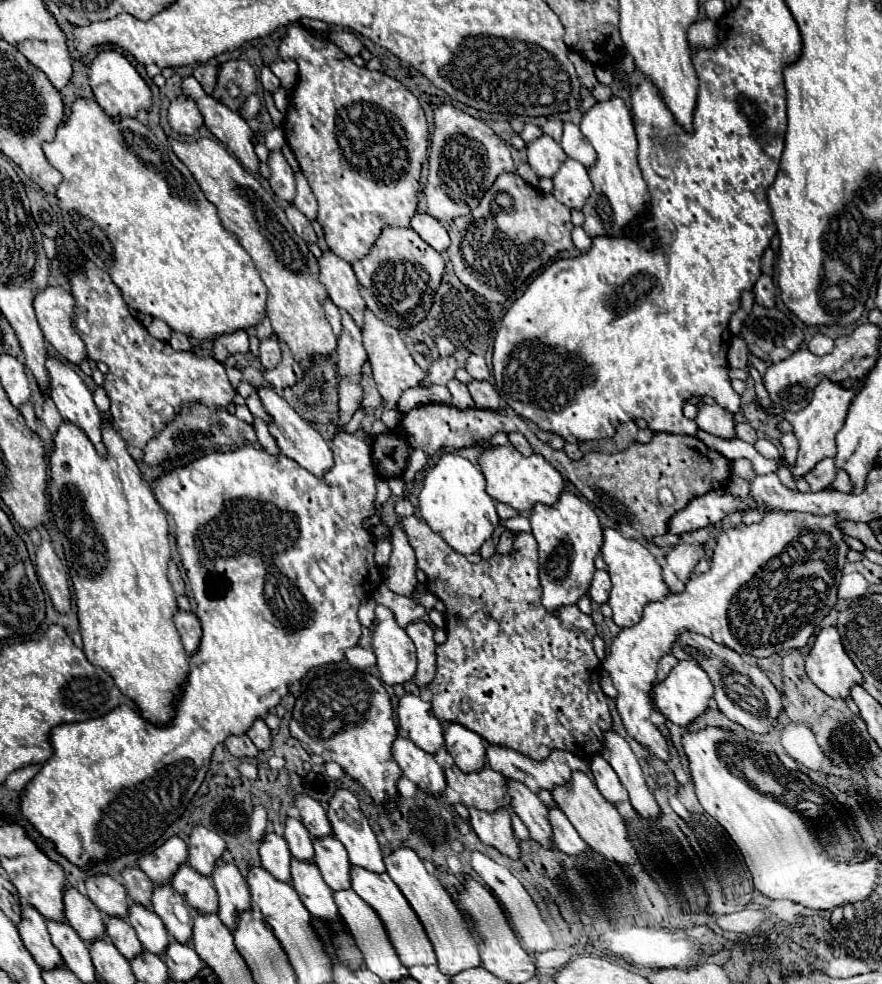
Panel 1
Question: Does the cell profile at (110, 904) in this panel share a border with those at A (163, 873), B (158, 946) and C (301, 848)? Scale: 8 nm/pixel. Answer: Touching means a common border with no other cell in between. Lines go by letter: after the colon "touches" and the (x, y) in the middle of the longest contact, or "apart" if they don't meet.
A: apart
B: touches (128, 909)
C: apart

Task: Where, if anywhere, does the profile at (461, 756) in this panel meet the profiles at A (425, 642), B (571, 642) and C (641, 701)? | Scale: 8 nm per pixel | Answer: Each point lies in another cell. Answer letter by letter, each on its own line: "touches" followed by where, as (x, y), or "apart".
A: apart
B: touches (469, 729)
C: apart

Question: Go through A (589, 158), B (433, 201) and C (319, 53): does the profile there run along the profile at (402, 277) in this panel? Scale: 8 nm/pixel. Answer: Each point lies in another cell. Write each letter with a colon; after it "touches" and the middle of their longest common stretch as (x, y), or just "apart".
A: apart
B: apart
C: touches (378, 237)

